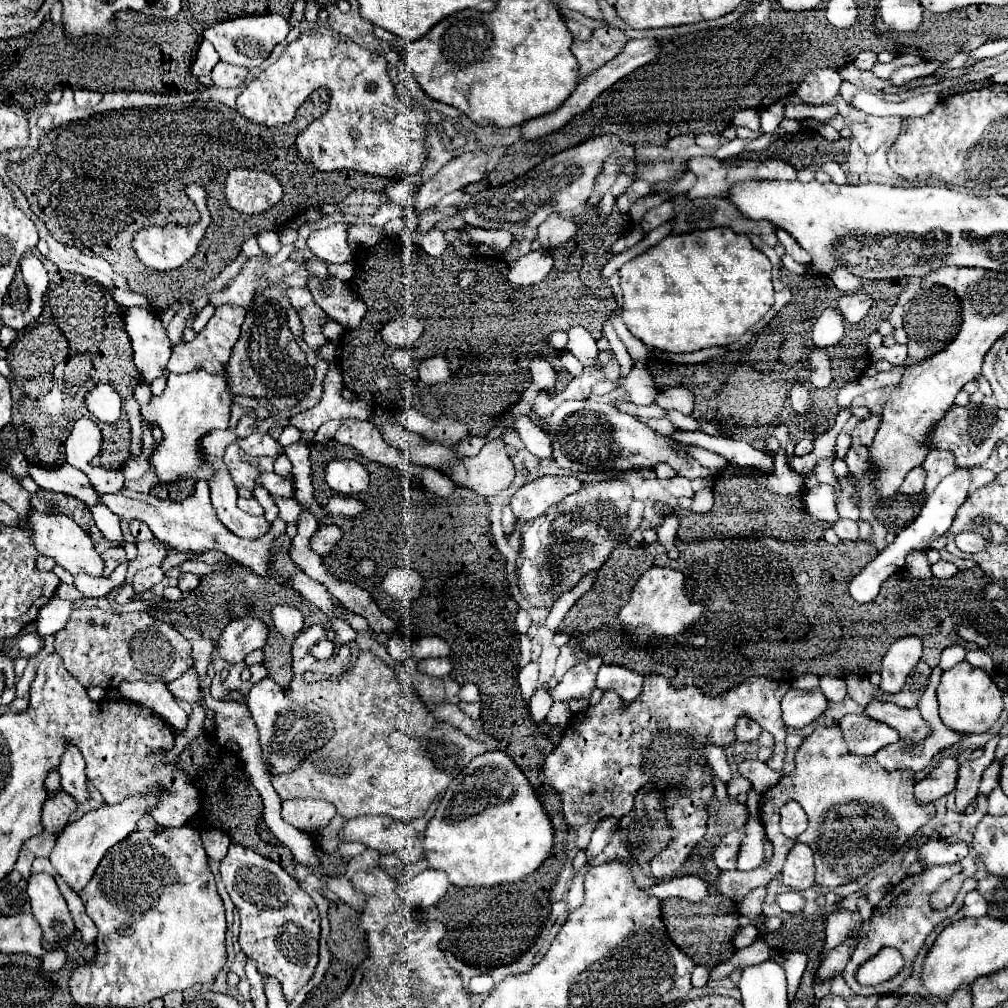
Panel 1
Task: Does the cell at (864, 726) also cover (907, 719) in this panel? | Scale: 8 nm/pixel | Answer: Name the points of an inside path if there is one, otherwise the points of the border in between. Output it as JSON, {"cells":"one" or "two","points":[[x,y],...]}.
{"cells":"two","points":[[863,713],[865,716],[873,718],[873,720],[878,720],[894,728],[899,733],[900,739]]}

